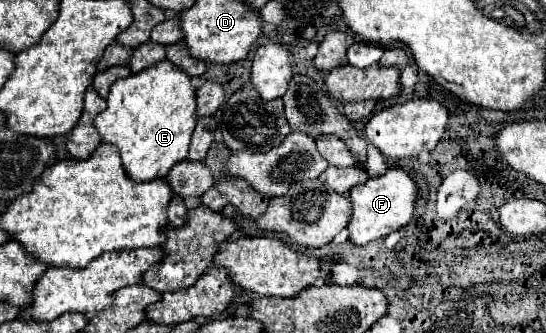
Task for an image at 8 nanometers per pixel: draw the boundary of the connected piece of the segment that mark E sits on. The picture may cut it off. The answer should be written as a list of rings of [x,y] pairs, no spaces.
[[[165,59],[115,81],[107,97],[107,109],[95,117],[95,129],[103,143],[119,149],[127,177],[143,183],[165,177],[177,161],[187,157],[195,121],[195,89],[191,77],[171,67]]]

